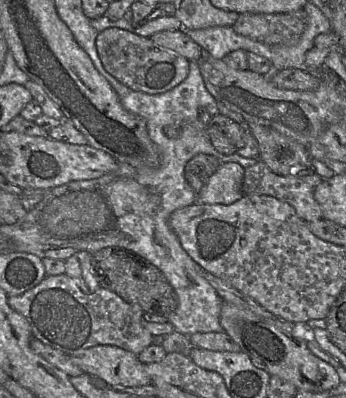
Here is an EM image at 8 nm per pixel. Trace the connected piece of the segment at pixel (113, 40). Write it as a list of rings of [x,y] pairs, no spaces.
[[[107,28],[99,32],[95,44],[105,70],[134,91],[151,95],[165,93],[180,84],[189,72],[189,61],[185,57],[156,45],[150,37],[120,28]]]

